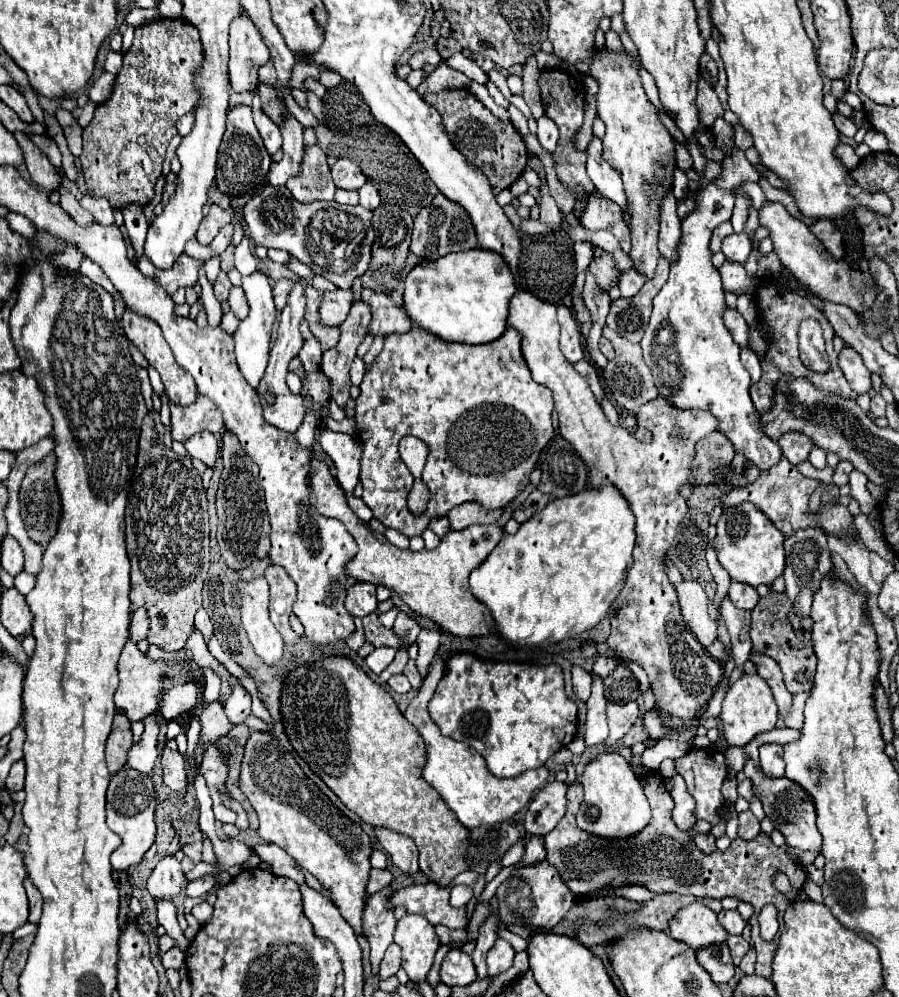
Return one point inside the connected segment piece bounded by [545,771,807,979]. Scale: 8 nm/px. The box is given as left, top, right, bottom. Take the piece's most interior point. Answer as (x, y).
(662, 858)

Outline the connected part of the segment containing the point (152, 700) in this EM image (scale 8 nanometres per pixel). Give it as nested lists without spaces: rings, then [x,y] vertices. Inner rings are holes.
[[[129,641],[123,647],[123,653],[121,653],[119,663],[117,663],[119,679],[121,681],[119,681],[119,687],[117,687],[117,693],[115,693],[115,707],[121,709],[131,723],[143,721],[159,705],[159,699],[161,699],[161,683],[165,679],[165,671],[169,671],[173,667],[185,667],[185,665],[191,665],[191,663],[187,659],[183,659],[183,661],[171,661],[171,663],[167,663],[167,661],[149,661],[145,657],[145,653],[141,653],[137,649],[137,645],[133,641]]]

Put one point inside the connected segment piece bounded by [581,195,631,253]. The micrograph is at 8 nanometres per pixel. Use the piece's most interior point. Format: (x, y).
(601, 213)

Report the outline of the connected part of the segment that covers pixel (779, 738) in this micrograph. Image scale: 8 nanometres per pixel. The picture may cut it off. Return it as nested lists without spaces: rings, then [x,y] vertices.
[[[775,728],[770,732],[760,733],[747,745],[743,747],[745,755],[747,755],[747,761],[745,761],[745,775],[751,779],[753,784],[753,791],[755,795],[763,801],[763,809],[765,809],[765,815],[771,817],[775,829],[779,829],[785,839],[787,839],[787,845],[789,847],[795,847],[795,849],[815,849],[819,851],[821,849],[821,835],[819,835],[819,829],[815,825],[815,807],[813,807],[813,799],[793,781],[789,781],[785,777],[785,785],[781,785],[781,779],[767,779],[760,767],[759,762],[759,745],[765,743],[777,743],[782,746],[799,739],[801,736],[800,730],[785,728]]]

